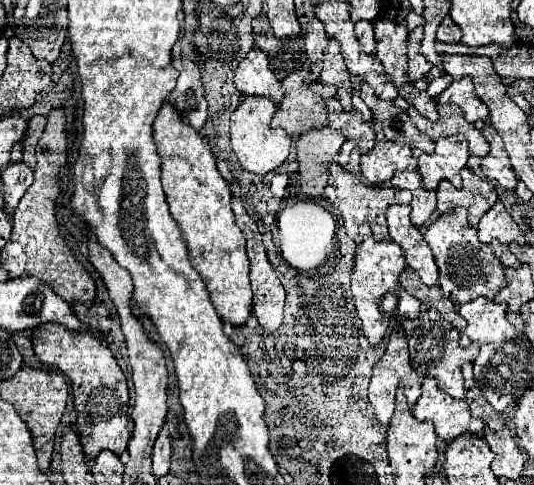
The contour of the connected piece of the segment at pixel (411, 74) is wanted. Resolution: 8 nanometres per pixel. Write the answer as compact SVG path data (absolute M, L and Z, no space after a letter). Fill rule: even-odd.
M411 41L409 43L409 51L407 51L407 57L409 57L409 67L407 67L407 81L417 81L421 77L425 77L429 73L429 69L433 67L419 51L419 43L417 41Z

